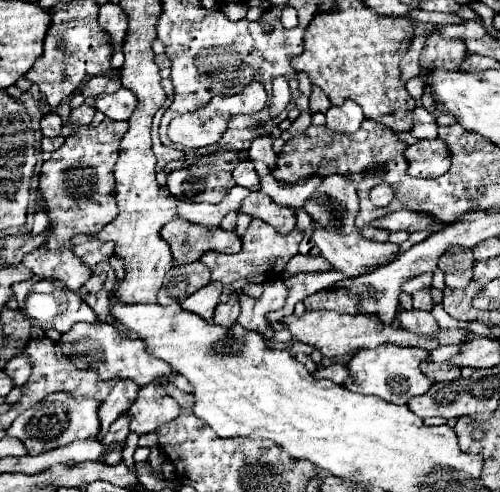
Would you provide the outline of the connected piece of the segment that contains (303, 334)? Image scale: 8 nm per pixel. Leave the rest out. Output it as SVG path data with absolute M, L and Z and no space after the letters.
M319 310L319 312L305 312L299 318L285 318L285 328L291 330L293 338L315 346L323 356L339 356L347 352L357 352L361 348L377 348L381 344L401 344L401 346L417 346L425 350L435 350L443 344L463 344L469 336L467 328L457 328L457 330L437 330L437 336L417 336L413 332L405 332L403 328L395 328L393 324L383 324L377 314L363 316L363 314L337 314L331 310Z

